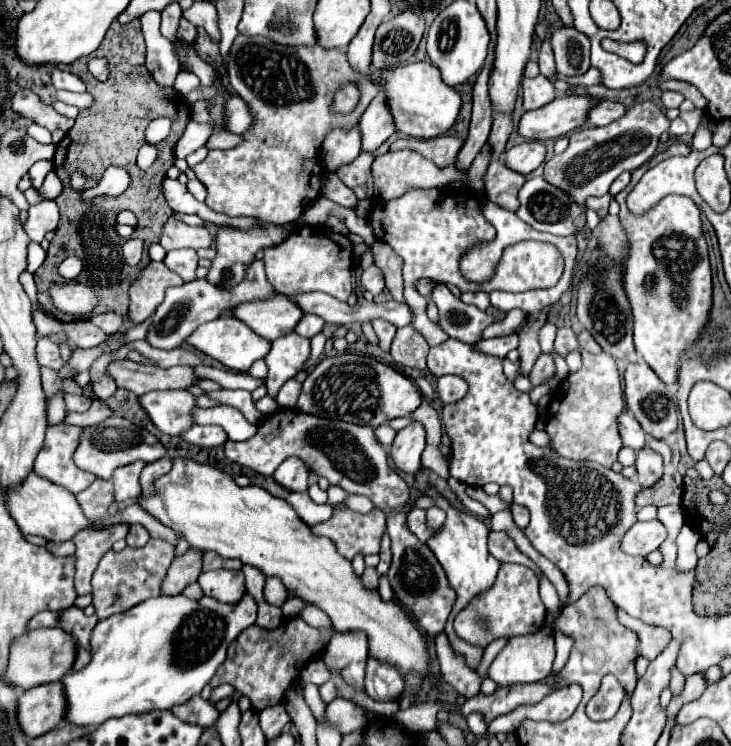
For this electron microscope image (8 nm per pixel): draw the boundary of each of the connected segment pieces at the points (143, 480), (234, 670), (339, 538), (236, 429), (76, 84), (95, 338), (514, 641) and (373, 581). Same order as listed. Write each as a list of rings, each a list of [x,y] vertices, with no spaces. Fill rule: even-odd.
[[[168,456],[160,458],[158,462],[146,464],[144,470],[142,470],[142,476],[140,476],[140,484],[142,484],[144,494],[152,494],[152,482],[154,482],[158,476],[166,474],[170,468],[172,468],[172,458],[168,458]]]
[[[290,618],[284,626],[276,630],[258,630],[258,626],[250,626],[228,646],[228,656],[216,670],[210,686],[230,684],[236,692],[250,698],[254,710],[264,710],[266,706],[280,704],[284,700],[284,692],[298,680],[300,668],[312,656],[320,654],[328,644],[332,630],[318,630],[308,626],[302,618]]]
[[[350,508],[334,512],[334,516],[322,524],[310,528],[316,536],[326,536],[336,544],[336,550],[352,560],[356,554],[378,554],[380,536],[386,530],[384,512],[372,510],[370,514],[358,514]]]
[[[216,406],[216,408],[196,408],[195,424],[218,424],[224,428],[230,440],[248,440],[256,434],[256,424],[250,424],[244,414],[232,406]]]
[[[60,68],[52,70],[52,84],[56,89],[68,90],[76,93],[84,93],[86,86],[82,80],[70,72],[62,72]]]
[[[88,320],[60,322],[60,326],[62,326],[62,332],[70,338],[70,342],[78,348],[94,348],[96,344],[106,340],[106,334]]]
[[[542,628],[536,634],[508,638],[506,646],[502,648],[502,652],[492,662],[488,676],[498,686],[504,686],[504,688],[512,686],[512,684],[534,684],[534,682],[544,680],[550,674],[552,662],[554,662],[554,634],[550,628]]]
[[[366,568],[364,570],[364,574],[362,574],[362,582],[364,582],[364,586],[366,588],[370,588],[370,590],[378,590],[378,572],[376,572],[376,568]]]

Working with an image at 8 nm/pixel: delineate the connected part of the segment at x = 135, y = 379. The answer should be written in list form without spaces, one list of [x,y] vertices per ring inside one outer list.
[[[132,360],[110,364],[108,374],[114,376],[118,388],[126,388],[138,396],[146,394],[148,390],[186,390],[200,380],[190,366],[158,368],[140,366]]]

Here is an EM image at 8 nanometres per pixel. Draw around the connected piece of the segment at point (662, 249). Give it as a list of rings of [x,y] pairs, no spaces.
[[[682,142],[672,144],[666,152],[656,154],[648,164],[634,170],[630,184],[614,197],[620,204],[620,222],[630,242],[624,288],[634,314],[636,352],[666,384],[676,384],[680,356],[700,338],[700,332],[710,320],[712,272],[708,262],[708,246],[702,234],[700,210],[690,198],[662,198],[658,206],[638,218],[626,208],[626,196],[648,168],[674,154],[689,153],[690,146]]]

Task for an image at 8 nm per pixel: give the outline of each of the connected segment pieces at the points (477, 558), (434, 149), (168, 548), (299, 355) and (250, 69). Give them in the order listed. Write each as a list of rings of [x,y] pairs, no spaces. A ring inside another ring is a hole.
[[[430,486],[424,494],[434,500],[434,506],[438,506],[438,508],[442,508],[442,510],[446,512],[446,520],[444,520],[442,528],[430,538],[428,548],[436,554],[438,562],[442,564],[442,568],[444,568],[446,574],[448,574],[448,580],[450,580],[452,588],[454,588],[456,594],[458,594],[456,604],[454,604],[452,612],[450,612],[450,616],[448,616],[448,622],[446,622],[444,632],[446,632],[446,636],[448,636],[448,640],[450,640],[452,650],[464,658],[468,667],[475,670],[479,666],[480,660],[482,660],[482,652],[484,652],[484,650],[478,648],[478,646],[472,646],[472,644],[468,644],[468,642],[464,642],[464,640],[460,640],[460,638],[454,634],[452,626],[456,614],[463,610],[474,596],[482,594],[484,590],[488,590],[488,586],[494,584],[496,574],[498,574],[498,568],[500,568],[500,562],[498,562],[498,560],[488,552],[488,548],[486,548],[486,540],[488,540],[488,532],[490,532],[490,530],[488,530],[488,526],[486,526],[482,520],[478,520],[476,516],[472,516],[472,514],[468,514],[468,512],[462,512],[462,510],[458,510],[458,508],[452,508],[450,502],[444,500],[434,486]]]
[[[436,136],[436,138],[428,138],[428,140],[420,140],[420,138],[398,138],[396,142],[390,144],[390,150],[416,150],[420,152],[424,158],[432,160],[438,168],[444,168],[448,164],[456,162],[456,154],[460,152],[460,146],[464,144],[462,138],[458,136]]]
[[[148,540],[148,544],[142,548],[124,548],[122,552],[110,550],[104,554],[92,576],[92,604],[96,606],[96,616],[102,620],[116,612],[124,612],[152,596],[160,596],[160,584],[172,560],[174,546],[164,540]]]
[[[296,332],[286,334],[284,338],[272,342],[270,352],[264,358],[270,368],[266,376],[268,396],[276,398],[280,386],[286,380],[294,378],[298,372],[302,372],[308,358],[310,358],[310,340],[298,336]]]
[[[238,34],[232,42],[230,56],[226,60],[228,66],[228,82],[234,94],[238,94],[244,102],[248,102],[252,114],[252,128],[242,134],[242,142],[230,150],[210,150],[208,156],[196,164],[192,170],[196,178],[206,186],[206,206],[214,212],[222,212],[226,216],[252,216],[258,220],[268,220],[274,224],[296,222],[304,208],[320,196],[324,168],[320,158],[320,146],[326,134],[334,128],[354,128],[366,106],[372,102],[378,90],[378,82],[368,82],[368,78],[360,78],[356,70],[352,70],[348,56],[344,50],[322,50],[320,46],[282,46],[268,38],[260,36],[242,36]],[[352,82],[360,90],[360,102],[348,114],[336,114],[332,110],[334,94],[340,86]]]

